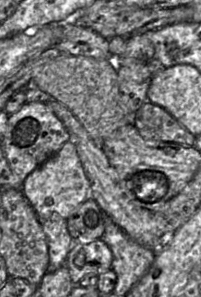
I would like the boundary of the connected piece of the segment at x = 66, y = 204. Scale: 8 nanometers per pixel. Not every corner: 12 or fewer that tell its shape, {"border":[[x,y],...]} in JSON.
{"border":[[68,140],[24,180],[40,219],[71,216],[90,197]]}

